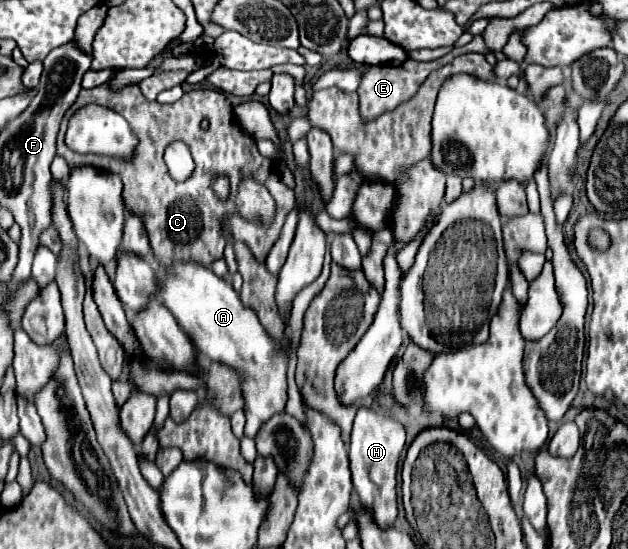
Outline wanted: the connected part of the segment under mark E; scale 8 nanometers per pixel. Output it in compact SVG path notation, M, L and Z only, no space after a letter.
M482 34L474 36L474 40L468 42L466 46L454 48L450 54L446 54L446 56L442 56L442 58L438 58L438 60L432 60L432 62L406 60L400 68L396 68L396 66L370 66L370 68L364 72L364 78L362 78L362 84L360 84L360 104L362 104L360 108L362 108L362 116L364 116L366 120L370 120L370 118L380 116L382 112L394 110L398 104L410 100L410 98L416 94L418 86L428 78L428 74L430 74L432 70L438 70L438 68L442 68L444 64L452 62L456 56L468 54L468 52L478 52L478 54L488 54L488 52L490 52L490 48L486 46Z

